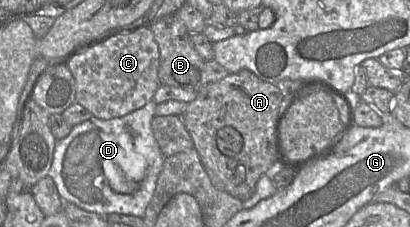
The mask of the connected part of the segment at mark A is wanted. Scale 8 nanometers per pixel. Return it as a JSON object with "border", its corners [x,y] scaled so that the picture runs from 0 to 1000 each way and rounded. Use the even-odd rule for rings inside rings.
{"border":[[[595,304],[507,366],[483,401],[478,436],[456,454],[456,476],[441,507],[444,529],[527,828],[598,885],[620,850],[632,784],[678,740],[671,718],[671,577],[688,489],[688,445],[690,414],[673,370],[644,357],[610,308]]]}

